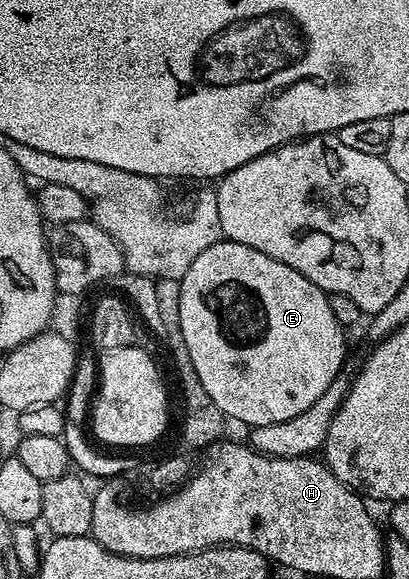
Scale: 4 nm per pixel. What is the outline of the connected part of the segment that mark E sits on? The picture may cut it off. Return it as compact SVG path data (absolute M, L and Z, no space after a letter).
M220 241L205 249L190 265L181 285L181 337L193 361L205 393L217 401L228 420L247 423L248 428L273 425L277 421L289 421L304 409L309 409L329 385L333 377L344 370L343 358L347 355L345 328L333 317L329 309L327 292L322 291L309 277L301 277L297 269L289 269L249 245Z

